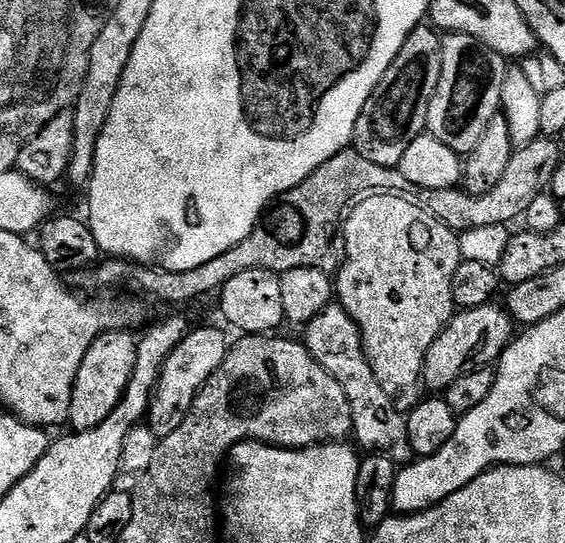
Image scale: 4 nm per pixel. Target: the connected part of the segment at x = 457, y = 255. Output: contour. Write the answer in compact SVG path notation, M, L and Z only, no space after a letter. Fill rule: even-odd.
M371 193L359 198L351 206L348 214L345 216L344 230L341 232L340 239L344 244L344 258L341 260L336 272L337 300L356 321L356 325L362 333L362 344L366 350L368 361L372 365L372 373L376 373L376 381L380 381L384 393L388 393L390 402L399 411L403 413L409 412L410 408L415 407L424 395L423 388L420 384L422 383L424 361L428 357L428 349L432 349L432 341L436 341L436 337L440 337L440 333L456 314L454 298L452 297L452 277L456 277L456 269L461 265L463 260L459 236L451 227L441 223L435 215L431 215L425 207L419 207L413 199L401 193Z

